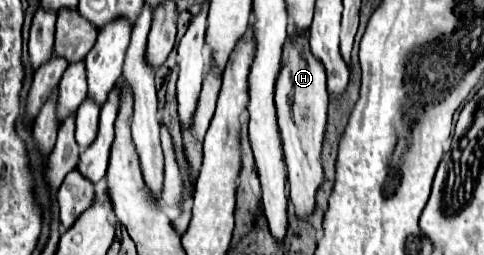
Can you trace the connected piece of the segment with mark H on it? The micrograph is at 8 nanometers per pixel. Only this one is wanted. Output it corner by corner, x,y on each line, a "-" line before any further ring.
287,36
283,46
283,62
275,80
275,108
277,124
283,142
283,158
287,166
287,182
291,188
291,202
297,216
305,218
315,210
315,194
323,180
321,146
327,122
327,84
325,68
309,48
309,36

